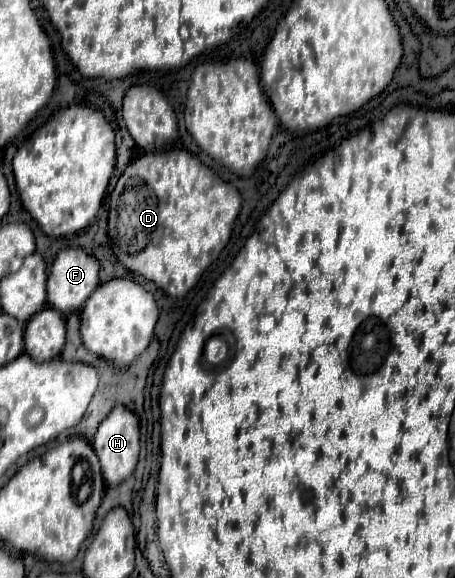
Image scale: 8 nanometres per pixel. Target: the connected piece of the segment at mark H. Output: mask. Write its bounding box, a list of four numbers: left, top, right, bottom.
[94,405,140,485]

